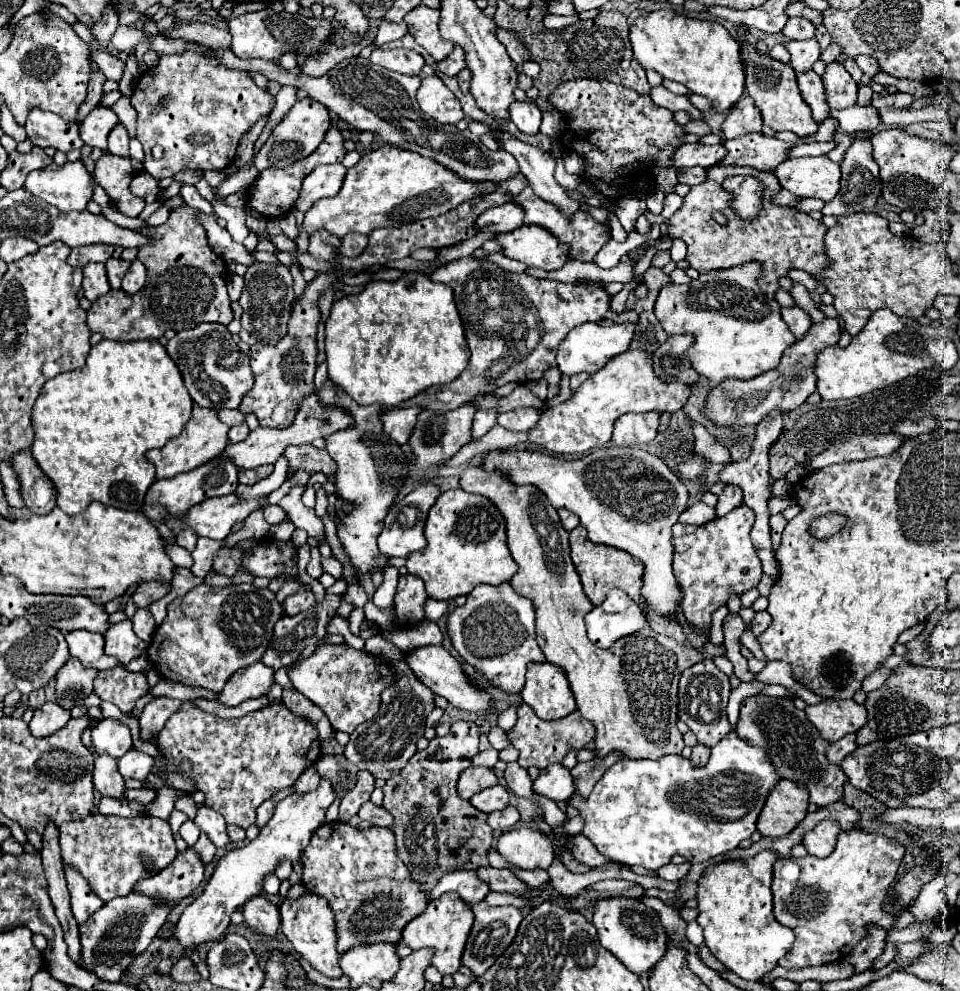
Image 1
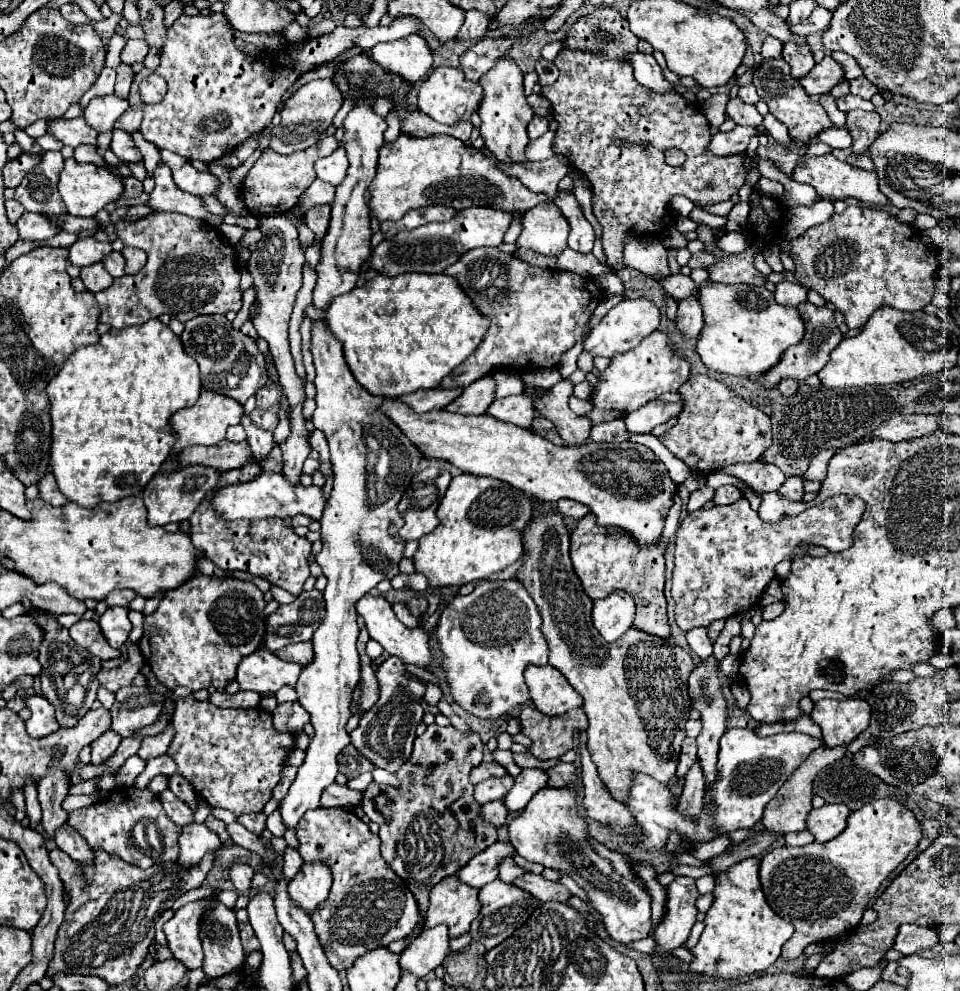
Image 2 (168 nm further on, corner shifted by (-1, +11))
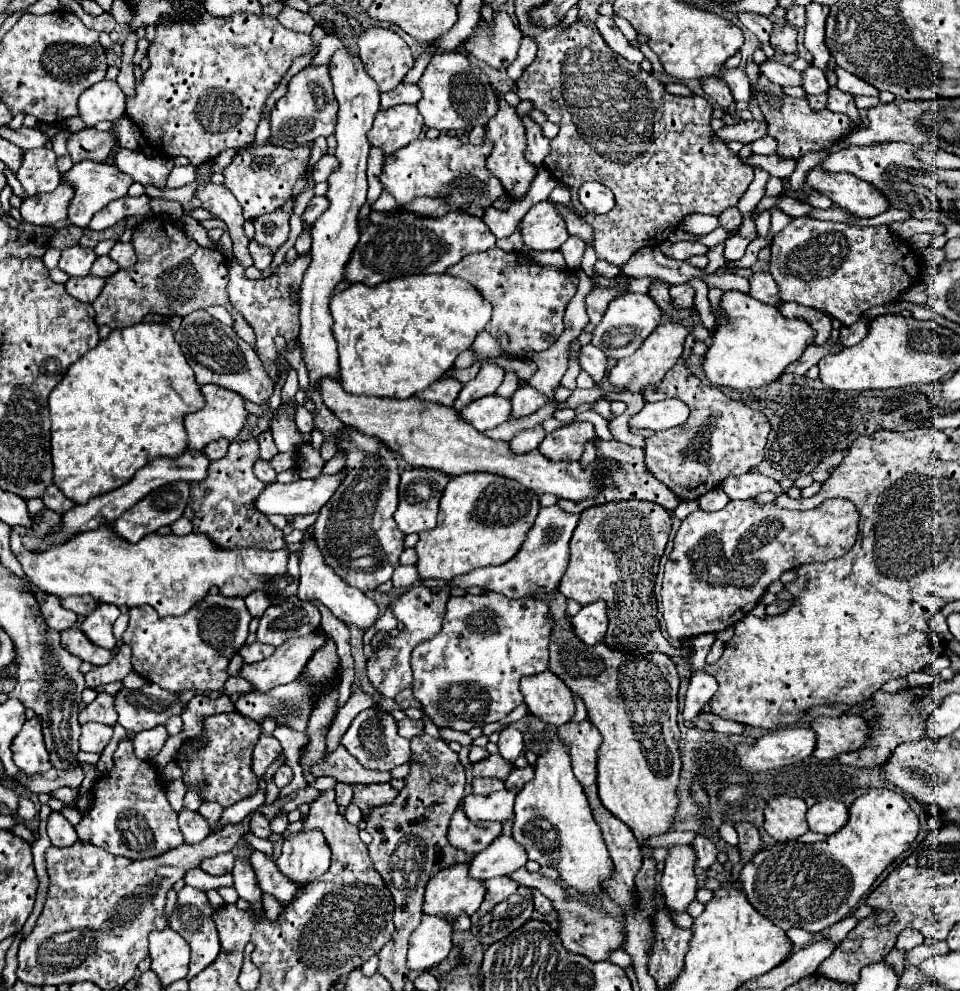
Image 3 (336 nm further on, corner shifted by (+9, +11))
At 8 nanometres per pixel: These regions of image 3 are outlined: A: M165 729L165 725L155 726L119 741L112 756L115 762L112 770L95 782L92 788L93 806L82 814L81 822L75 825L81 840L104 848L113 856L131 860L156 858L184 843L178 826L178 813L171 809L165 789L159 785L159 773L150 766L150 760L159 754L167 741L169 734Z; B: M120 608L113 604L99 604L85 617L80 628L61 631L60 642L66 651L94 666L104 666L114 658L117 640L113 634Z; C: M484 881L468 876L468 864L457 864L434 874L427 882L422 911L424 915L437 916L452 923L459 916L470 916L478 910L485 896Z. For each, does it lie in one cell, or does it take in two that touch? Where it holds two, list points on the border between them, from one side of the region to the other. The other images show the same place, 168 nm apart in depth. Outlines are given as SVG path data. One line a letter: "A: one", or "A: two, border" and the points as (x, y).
A: two, border (131, 738), (133, 752), (139, 758), (149, 761)
B: two, border (79, 629), (92, 643), (114, 651)
C: one

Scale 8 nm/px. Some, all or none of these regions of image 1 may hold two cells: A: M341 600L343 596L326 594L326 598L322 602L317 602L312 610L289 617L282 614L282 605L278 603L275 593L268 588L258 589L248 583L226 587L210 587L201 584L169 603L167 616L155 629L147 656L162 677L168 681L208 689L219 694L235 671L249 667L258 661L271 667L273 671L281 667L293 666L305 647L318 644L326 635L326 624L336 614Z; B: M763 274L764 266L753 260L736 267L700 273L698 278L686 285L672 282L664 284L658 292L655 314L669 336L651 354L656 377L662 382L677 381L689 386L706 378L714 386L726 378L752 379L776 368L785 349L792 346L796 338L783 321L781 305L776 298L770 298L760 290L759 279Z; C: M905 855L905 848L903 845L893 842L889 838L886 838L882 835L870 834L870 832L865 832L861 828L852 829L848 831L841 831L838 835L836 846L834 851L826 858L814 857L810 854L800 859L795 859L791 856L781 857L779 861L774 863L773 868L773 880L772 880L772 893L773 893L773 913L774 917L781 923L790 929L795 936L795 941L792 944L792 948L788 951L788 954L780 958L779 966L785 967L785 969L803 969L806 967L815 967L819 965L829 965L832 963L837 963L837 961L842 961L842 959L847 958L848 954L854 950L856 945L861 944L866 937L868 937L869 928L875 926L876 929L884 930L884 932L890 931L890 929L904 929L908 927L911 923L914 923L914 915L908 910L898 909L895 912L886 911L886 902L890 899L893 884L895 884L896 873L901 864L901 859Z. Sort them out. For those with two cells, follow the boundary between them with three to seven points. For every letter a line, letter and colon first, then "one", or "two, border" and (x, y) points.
A: two, border (283, 616), (275, 623), (272, 638), (267, 644), (261, 660)
B: two, border (669, 336), (684, 333), (689, 334), (693, 338), (684, 355), (692, 368), (701, 377)
C: one

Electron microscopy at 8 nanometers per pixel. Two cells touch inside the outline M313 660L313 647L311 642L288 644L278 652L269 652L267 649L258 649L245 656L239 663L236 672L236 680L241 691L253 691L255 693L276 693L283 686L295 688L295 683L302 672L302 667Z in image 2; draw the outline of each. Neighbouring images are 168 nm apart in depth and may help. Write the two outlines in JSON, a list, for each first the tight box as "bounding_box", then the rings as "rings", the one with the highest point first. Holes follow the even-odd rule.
[{"bounding_box":[274,642,313,667],"rings":[[[300,642],[288,644],[281,651],[274,652],[280,660],[290,661],[305,667],[313,660],[313,647],[311,642]]]},{"bounding_box":[236,649,301,693],"rings":[[[258,649],[241,660],[236,680],[241,691],[276,693],[283,686],[295,688],[301,672],[300,664],[280,660],[267,649]]]}]

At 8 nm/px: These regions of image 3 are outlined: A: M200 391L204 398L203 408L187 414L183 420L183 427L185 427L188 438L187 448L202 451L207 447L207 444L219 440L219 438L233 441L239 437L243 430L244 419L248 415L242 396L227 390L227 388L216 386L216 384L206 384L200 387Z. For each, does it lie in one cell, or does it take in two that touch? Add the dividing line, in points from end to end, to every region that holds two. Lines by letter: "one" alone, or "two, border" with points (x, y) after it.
A: one

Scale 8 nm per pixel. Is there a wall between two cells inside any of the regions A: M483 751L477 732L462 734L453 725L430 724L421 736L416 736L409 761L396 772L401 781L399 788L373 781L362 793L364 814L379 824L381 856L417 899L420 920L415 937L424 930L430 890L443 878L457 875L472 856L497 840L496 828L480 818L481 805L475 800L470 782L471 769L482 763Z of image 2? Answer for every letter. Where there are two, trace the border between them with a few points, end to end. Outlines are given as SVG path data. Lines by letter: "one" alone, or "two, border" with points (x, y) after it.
A: one

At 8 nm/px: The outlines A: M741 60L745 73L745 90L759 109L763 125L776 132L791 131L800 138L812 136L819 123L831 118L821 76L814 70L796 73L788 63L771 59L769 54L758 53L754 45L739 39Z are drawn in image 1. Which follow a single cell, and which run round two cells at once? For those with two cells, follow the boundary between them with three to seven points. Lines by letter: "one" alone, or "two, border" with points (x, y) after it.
A: two, border (797, 74), (797, 87), (803, 100), (808, 105), (813, 121), (817, 125)

